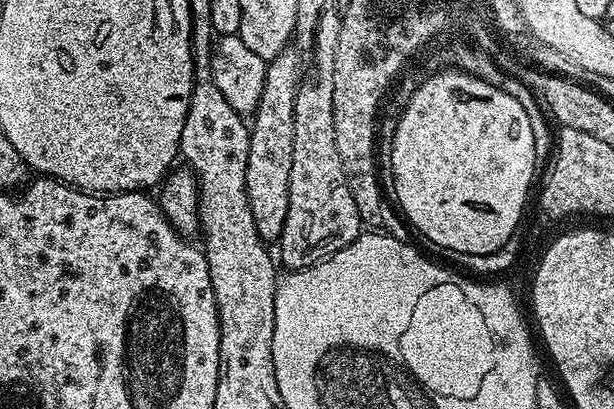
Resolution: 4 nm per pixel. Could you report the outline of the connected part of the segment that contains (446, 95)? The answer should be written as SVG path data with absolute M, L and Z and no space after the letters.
M456 67L445 69L434 77L429 77L418 84L417 90L408 102L403 105L397 118L397 130L393 141L391 167L393 168L393 186L391 193L397 196L405 217L426 237L430 246L436 241L441 245L453 245L453 249L469 249L469 252L483 252L493 250L496 245L502 245L509 232L515 231L522 224L521 212L525 209L525 200L529 197L529 188L533 185L533 172L539 167L539 160L535 157L534 136L531 135L531 119L527 119L527 111L519 104L519 99L507 95L499 87L487 83L470 73L463 73Z

